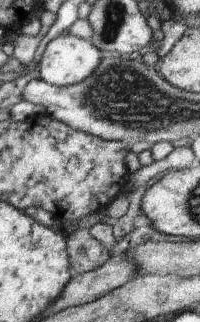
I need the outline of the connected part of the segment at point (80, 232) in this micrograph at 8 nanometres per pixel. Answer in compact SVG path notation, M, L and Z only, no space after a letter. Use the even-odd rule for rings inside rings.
M77 229L64 239L69 266L78 275L99 268L108 258L107 249L87 229Z

